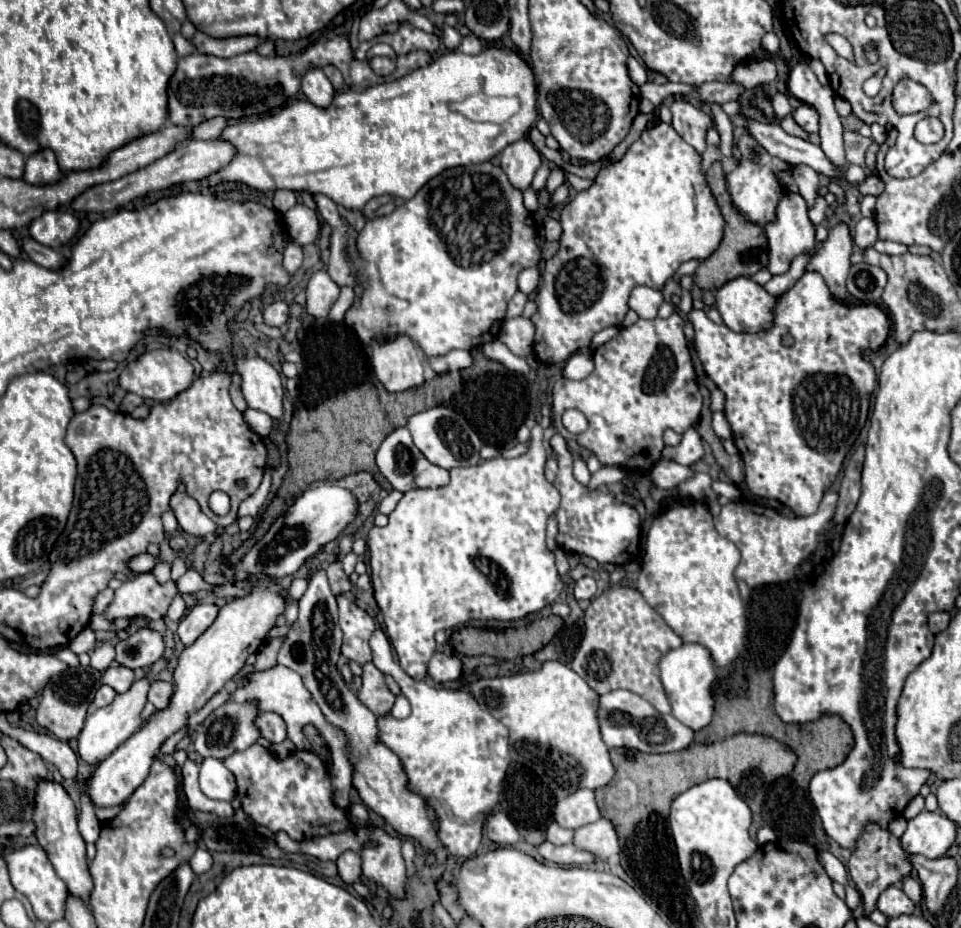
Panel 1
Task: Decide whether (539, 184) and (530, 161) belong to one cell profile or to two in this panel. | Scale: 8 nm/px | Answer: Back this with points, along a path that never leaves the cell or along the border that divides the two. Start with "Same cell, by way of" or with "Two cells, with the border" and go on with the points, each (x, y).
Two cells, with the border (530, 187), (536, 172), (542, 166), (542, 163), (544, 161)

